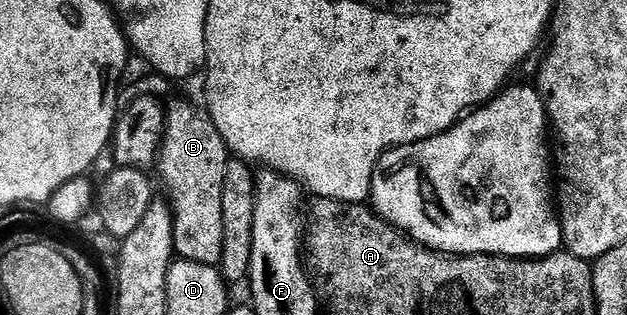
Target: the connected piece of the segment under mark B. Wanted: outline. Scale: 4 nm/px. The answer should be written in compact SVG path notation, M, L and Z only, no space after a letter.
M183 99L169 103L167 135L159 152L157 171L167 178L175 194L175 255L201 265L219 267L223 261L225 220L221 218L221 189L225 189L225 169L229 158L227 142L217 133L202 110Z

